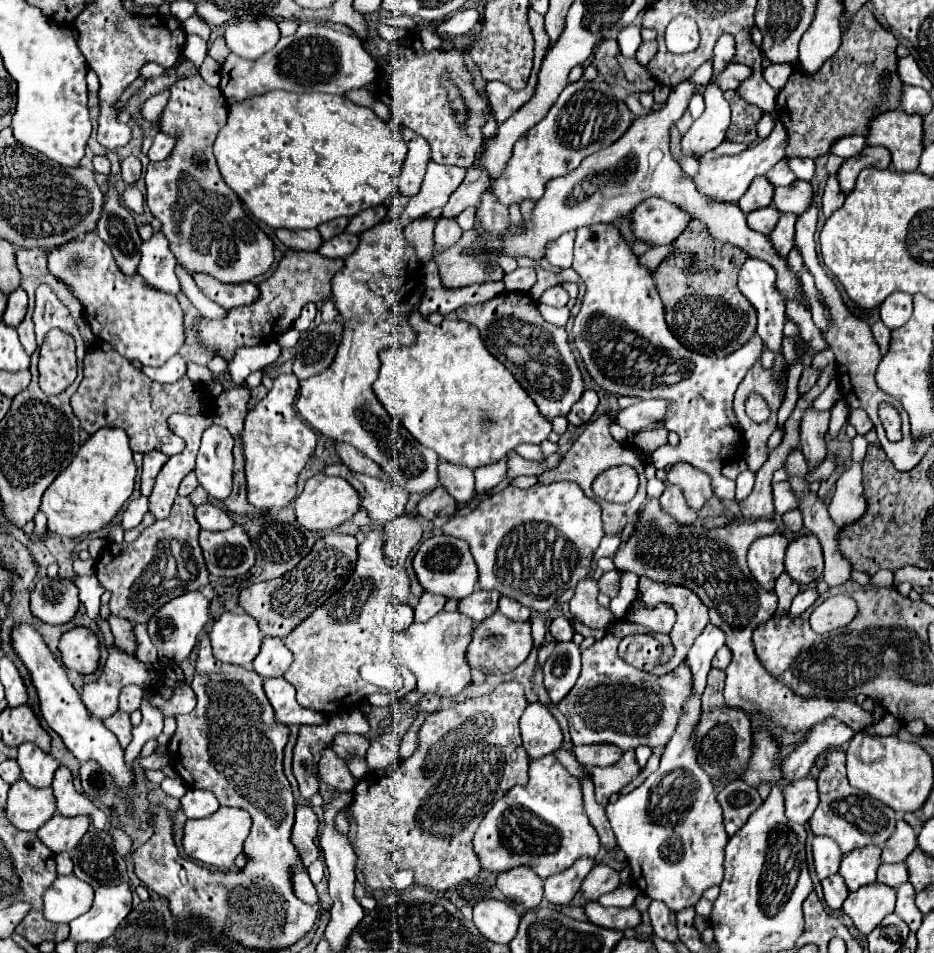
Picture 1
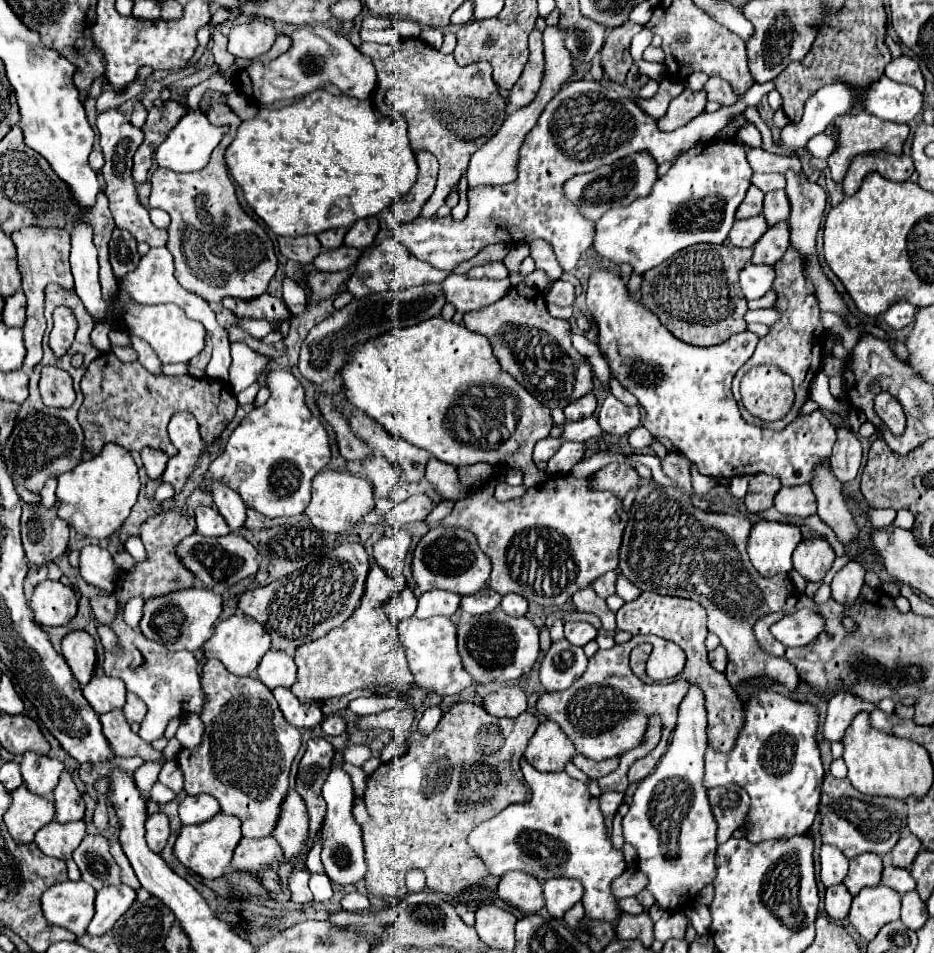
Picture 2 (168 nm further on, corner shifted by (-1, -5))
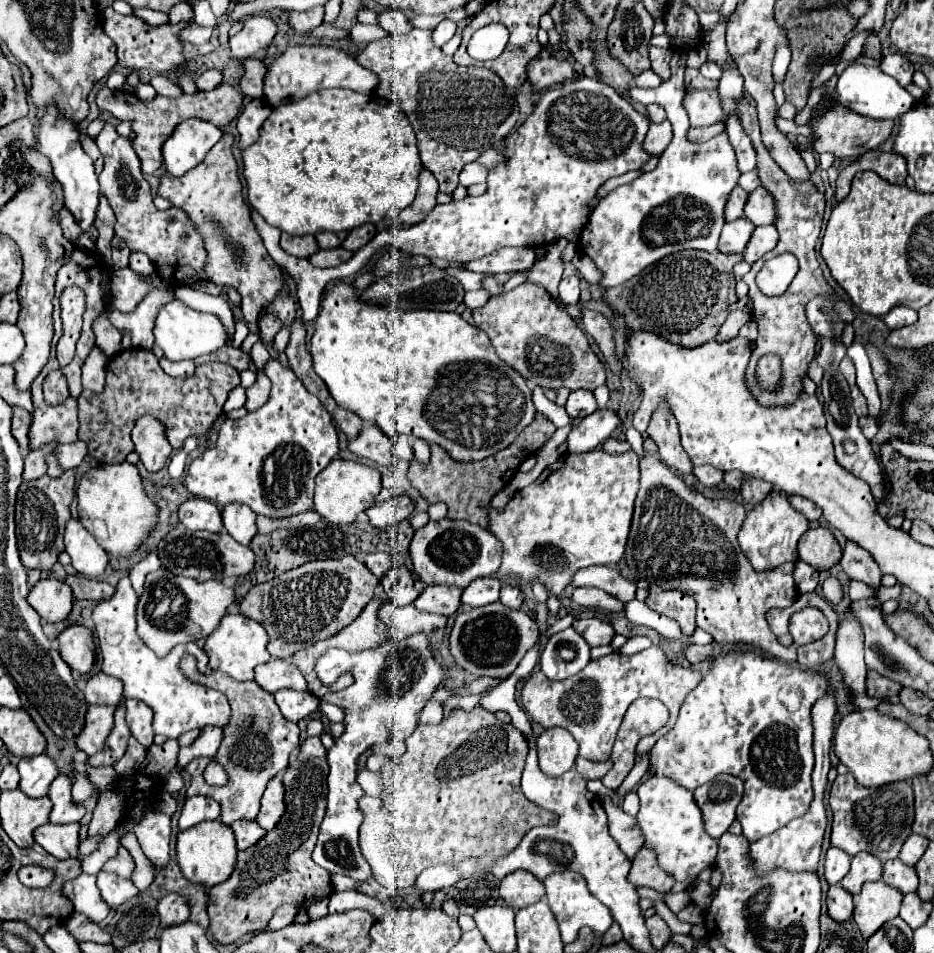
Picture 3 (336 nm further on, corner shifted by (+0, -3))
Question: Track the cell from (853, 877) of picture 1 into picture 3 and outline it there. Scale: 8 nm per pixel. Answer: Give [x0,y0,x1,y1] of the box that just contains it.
[840,851,882,895]

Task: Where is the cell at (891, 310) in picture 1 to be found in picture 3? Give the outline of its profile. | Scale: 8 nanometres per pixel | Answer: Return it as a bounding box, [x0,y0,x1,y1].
[884,305,918,329]

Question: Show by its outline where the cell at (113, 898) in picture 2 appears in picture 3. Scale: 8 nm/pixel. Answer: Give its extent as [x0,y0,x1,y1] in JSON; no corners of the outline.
[98,871,138,907]

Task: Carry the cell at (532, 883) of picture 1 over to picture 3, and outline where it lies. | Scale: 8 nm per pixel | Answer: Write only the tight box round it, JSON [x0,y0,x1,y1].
[500,871,544,909]

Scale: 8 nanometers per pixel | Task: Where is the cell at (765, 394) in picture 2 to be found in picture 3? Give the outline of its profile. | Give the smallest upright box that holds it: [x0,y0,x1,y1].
[758,357,780,389]

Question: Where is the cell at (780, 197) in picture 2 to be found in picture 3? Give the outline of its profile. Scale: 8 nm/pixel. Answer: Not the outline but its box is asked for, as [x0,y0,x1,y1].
[744,187,776,225]

